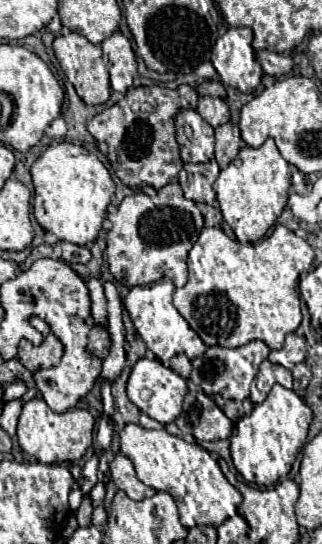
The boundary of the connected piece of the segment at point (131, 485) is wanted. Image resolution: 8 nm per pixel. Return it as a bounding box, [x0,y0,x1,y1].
[109,452,155,500]

